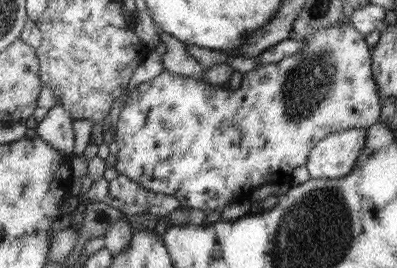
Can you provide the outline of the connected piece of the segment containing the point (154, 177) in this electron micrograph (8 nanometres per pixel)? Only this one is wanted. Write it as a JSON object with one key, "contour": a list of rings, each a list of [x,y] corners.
{"contour":[[[338,23],[329,26],[329,28],[319,28],[304,39],[305,44],[303,44],[303,48],[299,48],[299,52],[293,52],[291,56],[285,56],[279,62],[259,66],[257,70],[242,74],[242,83],[237,90],[198,82],[196,78],[174,75],[164,70],[153,80],[141,83],[138,87],[129,90],[129,96],[123,105],[124,109],[121,110],[120,119],[117,120],[115,126],[114,142],[118,147],[118,152],[113,167],[118,173],[127,176],[137,184],[141,184],[143,188],[159,192],[159,194],[166,194],[166,196],[173,196],[176,200],[179,200],[180,207],[201,210],[205,216],[212,211],[222,212],[225,207],[233,204],[233,200],[239,194],[243,194],[243,192],[247,192],[255,186],[271,184],[271,168],[273,168],[273,178],[275,180],[283,180],[283,176],[291,176],[291,172],[295,168],[305,166],[305,162],[308,162],[307,156],[329,134],[349,129],[367,130],[379,120],[381,96],[379,96],[376,79],[373,78],[373,72],[371,72],[371,48],[365,44],[363,35],[351,24],[346,27]]]}

